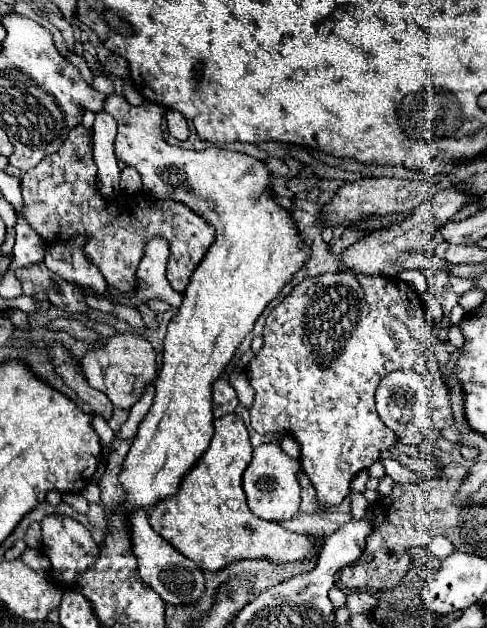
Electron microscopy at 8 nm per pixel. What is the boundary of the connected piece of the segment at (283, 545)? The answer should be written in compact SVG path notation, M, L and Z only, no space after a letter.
M227 414L215 420L215 436L207 454L183 478L177 496L155 504L149 510L149 524L173 548L193 560L201 570L217 572L237 560L267 558L273 564L287 564L301 560L319 546L311 538L285 530L281 524L257 518L245 500L241 476L251 462L251 442L243 420Z

